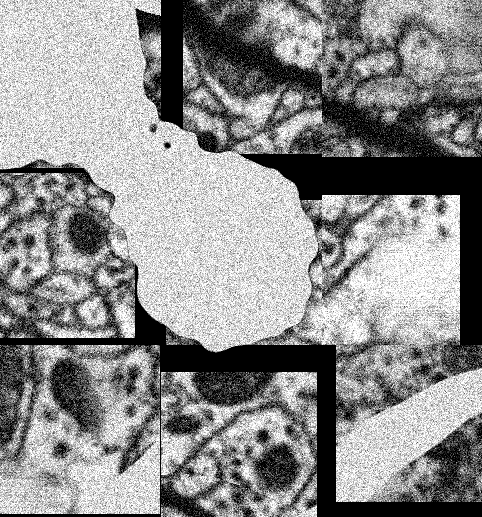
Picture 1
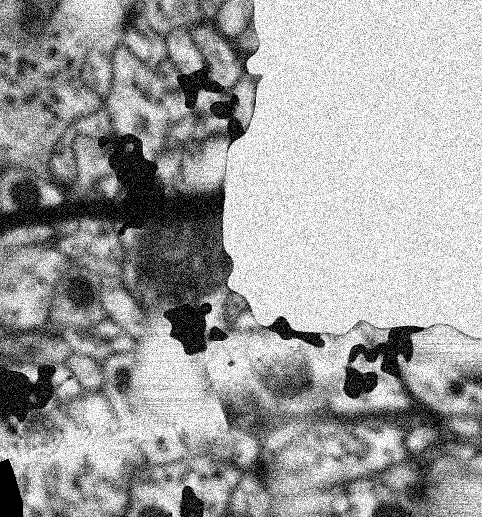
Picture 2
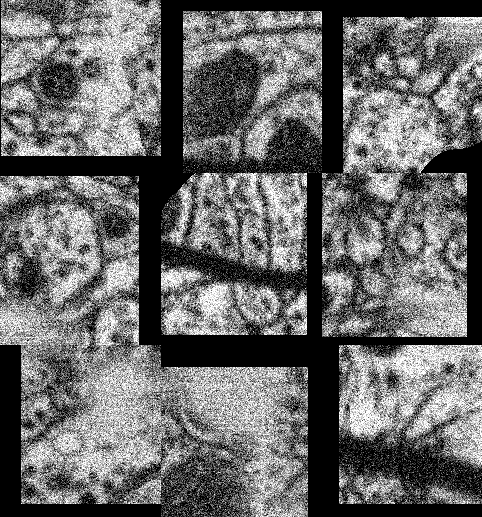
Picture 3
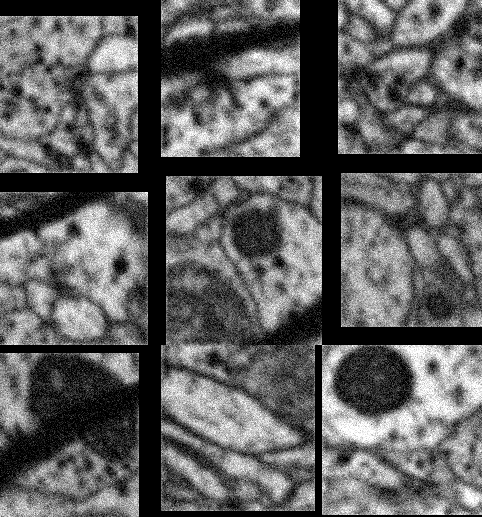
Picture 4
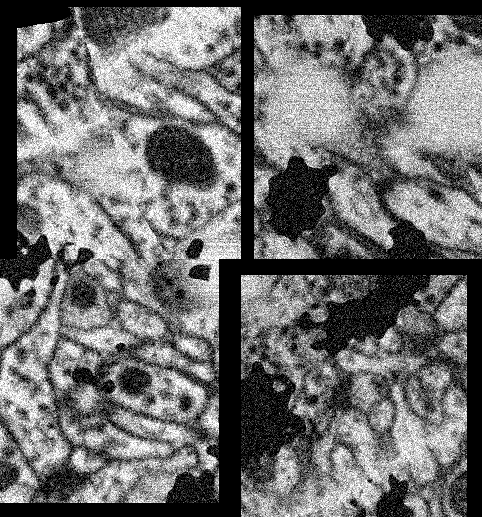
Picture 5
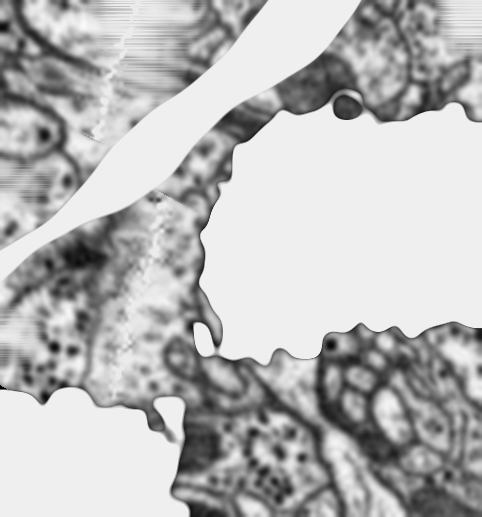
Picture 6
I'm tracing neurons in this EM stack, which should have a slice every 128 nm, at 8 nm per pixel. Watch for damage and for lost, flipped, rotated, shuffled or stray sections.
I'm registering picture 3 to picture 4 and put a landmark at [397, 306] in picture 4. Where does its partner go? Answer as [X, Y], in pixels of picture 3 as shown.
[83, 250]

